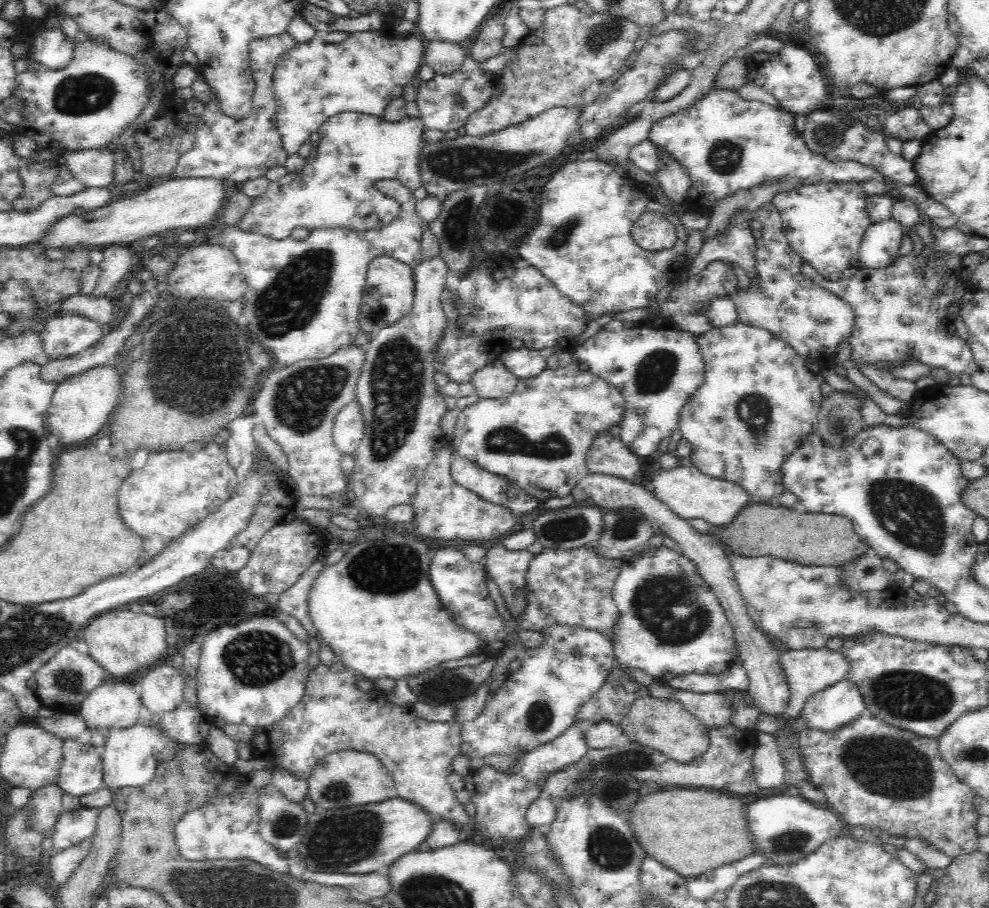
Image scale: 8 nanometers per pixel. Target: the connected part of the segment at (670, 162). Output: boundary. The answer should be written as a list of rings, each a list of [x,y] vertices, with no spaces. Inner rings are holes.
[[[662,151],[662,161],[664,168],[656,174],[656,179],[660,182],[660,188],[666,198],[673,203],[681,203],[686,196],[689,187],[689,178],[685,168],[674,160],[667,152]]]

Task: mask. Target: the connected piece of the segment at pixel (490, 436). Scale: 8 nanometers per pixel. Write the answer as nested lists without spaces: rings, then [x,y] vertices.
[[[577,364],[564,368],[547,368],[529,380],[519,380],[510,396],[480,399],[460,411],[452,434],[456,457],[472,460],[481,468],[506,477],[539,502],[552,496],[566,496],[575,484],[588,474],[586,456],[596,436],[604,432],[616,434],[626,412],[626,403],[618,388],[590,371],[580,371]]]

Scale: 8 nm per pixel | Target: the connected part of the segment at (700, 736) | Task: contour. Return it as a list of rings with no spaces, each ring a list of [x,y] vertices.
[[[645,696],[635,700],[627,712],[626,718],[621,724],[621,734],[626,736],[629,742],[652,748],[667,756],[670,760],[674,760],[680,764],[690,763],[698,756],[702,756],[710,746],[710,728],[700,722],[688,709],[685,709],[676,699],[654,698],[653,696]]]

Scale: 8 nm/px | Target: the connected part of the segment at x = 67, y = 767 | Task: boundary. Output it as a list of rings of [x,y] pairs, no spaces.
[[[76,740],[63,742],[63,764],[55,784],[63,794],[81,798],[103,786],[101,756]]]

